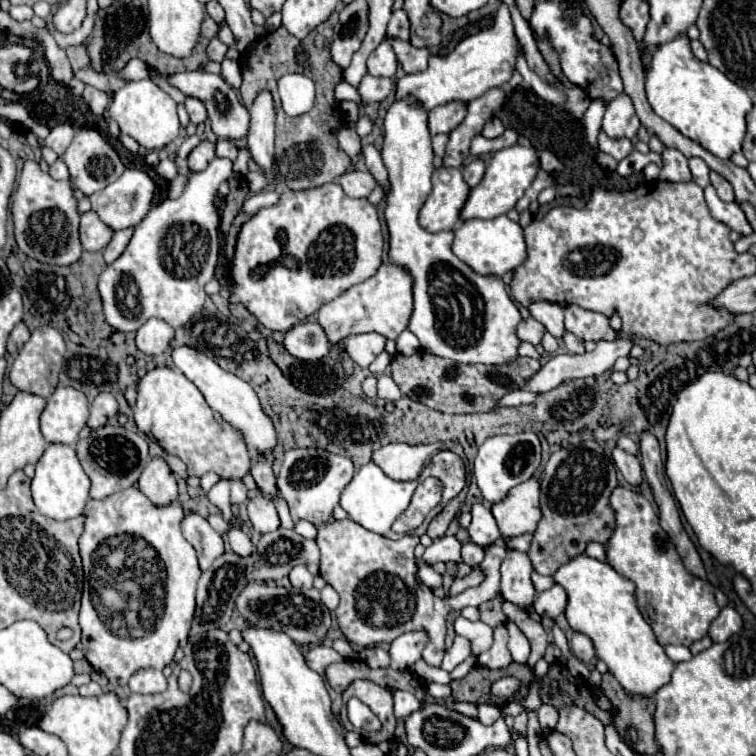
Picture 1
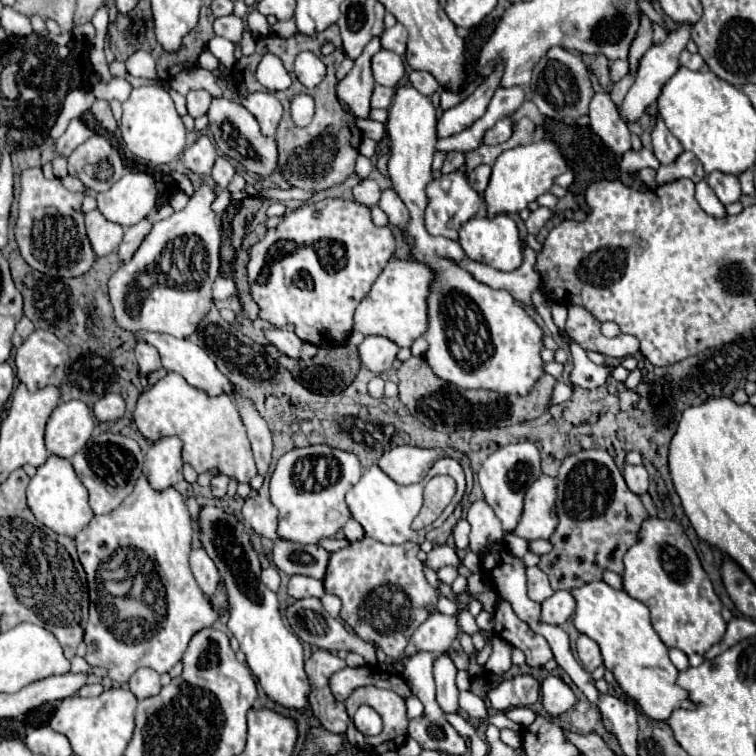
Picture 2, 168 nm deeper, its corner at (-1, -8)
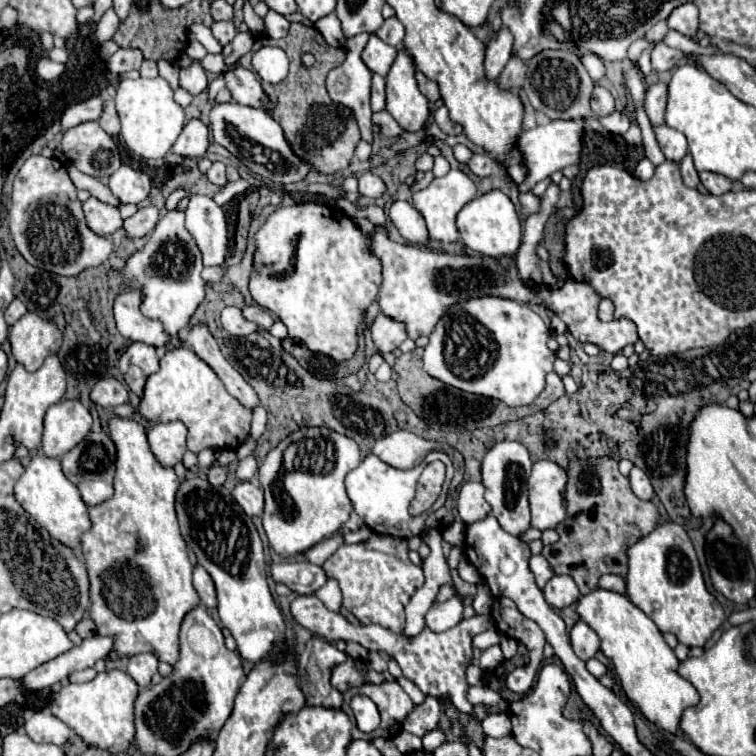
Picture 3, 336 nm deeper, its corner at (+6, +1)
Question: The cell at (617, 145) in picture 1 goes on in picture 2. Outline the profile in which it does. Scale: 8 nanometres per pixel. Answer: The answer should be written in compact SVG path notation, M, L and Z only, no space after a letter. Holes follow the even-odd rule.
M596 93L590 103L590 127L602 141L622 157L630 149L630 131L626 121L620 117L618 107L612 103L610 95Z

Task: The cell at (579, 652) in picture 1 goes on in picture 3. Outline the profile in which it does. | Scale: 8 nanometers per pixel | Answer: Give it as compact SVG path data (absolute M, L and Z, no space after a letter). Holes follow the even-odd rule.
M579 620L579 622L573 626L569 638L571 638L571 646L573 646L575 654L577 654L581 660L585 660L585 662L587 662L589 658L593 658L595 652L599 650L599 636L597 636L583 620Z

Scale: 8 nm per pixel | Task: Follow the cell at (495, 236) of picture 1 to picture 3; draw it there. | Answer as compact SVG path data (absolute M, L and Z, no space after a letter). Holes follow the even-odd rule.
M491 190L465 204L457 214L457 228L465 248L469 248L471 252L479 252L483 256L491 256L491 258L513 256L521 244L521 222L515 212L515 206L499 190Z

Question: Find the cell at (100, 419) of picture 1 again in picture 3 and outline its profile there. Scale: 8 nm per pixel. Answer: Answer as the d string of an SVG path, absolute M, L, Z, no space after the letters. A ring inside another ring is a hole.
M103 378L93 386L91 400L97 406L113 408L113 406L119 406L119 404L125 404L129 400L129 396L127 396L127 388L119 380Z

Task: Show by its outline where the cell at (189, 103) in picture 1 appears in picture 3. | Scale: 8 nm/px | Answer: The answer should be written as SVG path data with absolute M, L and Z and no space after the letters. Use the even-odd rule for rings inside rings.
M195 62L189 68L181 68L181 76L179 76L179 86L183 90L187 90L191 96L201 94L207 88L207 76L205 70Z

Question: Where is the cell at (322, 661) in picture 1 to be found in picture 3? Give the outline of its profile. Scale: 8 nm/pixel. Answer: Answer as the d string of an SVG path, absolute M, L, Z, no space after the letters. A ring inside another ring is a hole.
M313 636L305 650L297 658L299 686L305 694L305 706L323 706L323 708L341 708L343 696L329 684L331 670L345 662L347 654L337 650L335 644L329 644Z

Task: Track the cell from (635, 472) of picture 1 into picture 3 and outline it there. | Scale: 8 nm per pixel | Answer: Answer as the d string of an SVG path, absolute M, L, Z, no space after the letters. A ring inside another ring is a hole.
M633 466L631 474L629 474L629 482L631 482L633 492L635 492L639 498L643 498L643 500L651 500L651 496L655 494L655 492L653 492L653 486L651 486L651 482L649 482L649 478L647 478L647 474L645 474L641 468L637 468L637 466Z

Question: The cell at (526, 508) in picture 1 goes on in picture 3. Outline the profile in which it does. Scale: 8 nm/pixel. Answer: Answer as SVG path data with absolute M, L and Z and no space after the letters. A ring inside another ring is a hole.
M539 460L533 464L529 476L529 508L531 508L531 526L539 530L555 528L565 518L563 506L563 486L567 474L551 460Z

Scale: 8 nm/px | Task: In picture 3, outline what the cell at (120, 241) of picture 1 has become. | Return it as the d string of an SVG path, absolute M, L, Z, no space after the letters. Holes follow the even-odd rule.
M153 204L143 206L137 210L137 214L133 214L131 218L127 218L123 222L123 230L127 232L129 238L143 238L153 230L157 218L159 218L157 206L153 206Z

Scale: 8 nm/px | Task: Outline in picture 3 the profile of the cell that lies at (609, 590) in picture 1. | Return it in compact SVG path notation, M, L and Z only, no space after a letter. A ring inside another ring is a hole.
M595 588L593 592L581 596L575 610L579 618L599 636L601 652L613 662L627 698L639 706L649 722L675 734L679 730L681 712L689 706L695 706L699 702L699 694L691 682L677 674L679 660L665 644L655 622L625 594L603 588Z

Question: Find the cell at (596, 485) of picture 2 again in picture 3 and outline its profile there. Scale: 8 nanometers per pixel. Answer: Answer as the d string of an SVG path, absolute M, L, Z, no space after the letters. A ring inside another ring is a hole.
M591 456L569 460L565 504L567 516L555 528L559 540L551 546L543 546L543 558L551 564L555 574L567 574L575 580L581 594L597 588L597 580L603 574L627 574L627 546L647 536L659 512L649 500L641 500L633 494L627 476L617 468L617 460L611 456Z

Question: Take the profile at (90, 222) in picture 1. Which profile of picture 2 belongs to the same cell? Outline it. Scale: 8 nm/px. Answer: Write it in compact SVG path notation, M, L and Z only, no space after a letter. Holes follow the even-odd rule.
M98 209L86 213L86 231L92 243L92 249L98 257L112 253L122 241L124 229L118 223L110 223Z

